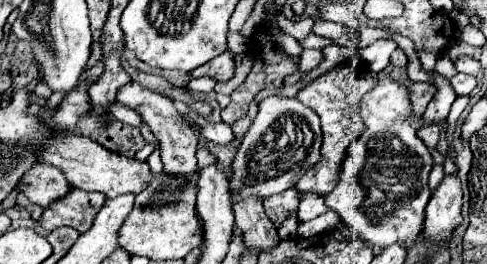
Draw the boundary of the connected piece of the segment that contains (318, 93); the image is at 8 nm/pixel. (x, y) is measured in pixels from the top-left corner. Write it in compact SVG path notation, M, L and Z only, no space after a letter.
M388 65L381 72L371 72L371 70L363 70L361 76L349 76L349 70L331 70L327 72L325 76L313 80L307 88L303 88L299 94L297 94L297 100L303 102L305 106L309 106L315 114L319 114L321 118L321 130L323 130L323 148L321 148L321 160L319 164L315 164L315 168L311 168L297 184L297 192L301 192L301 196L305 194L319 194L319 196L325 196L329 194L337 180L339 180L339 168L341 168L341 162L345 158L345 152L347 148L351 146L351 142L361 136L363 132L363 120L361 120L361 114L359 114L359 104L361 104L361 98L367 90L373 88L373 84L377 84L379 78L385 77L393 78L399 82L403 82L407 88L411 88L411 104L413 104L413 112L419 116L425 112L429 100L433 98L433 94L437 92L435 86L431 84L421 84L421 82L411 82L407 74L407 66L394 67Z

